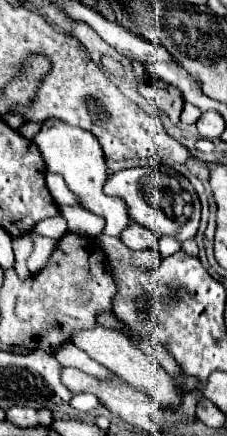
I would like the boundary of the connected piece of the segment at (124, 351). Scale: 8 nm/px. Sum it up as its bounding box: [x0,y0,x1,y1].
[73,325,181,407]

